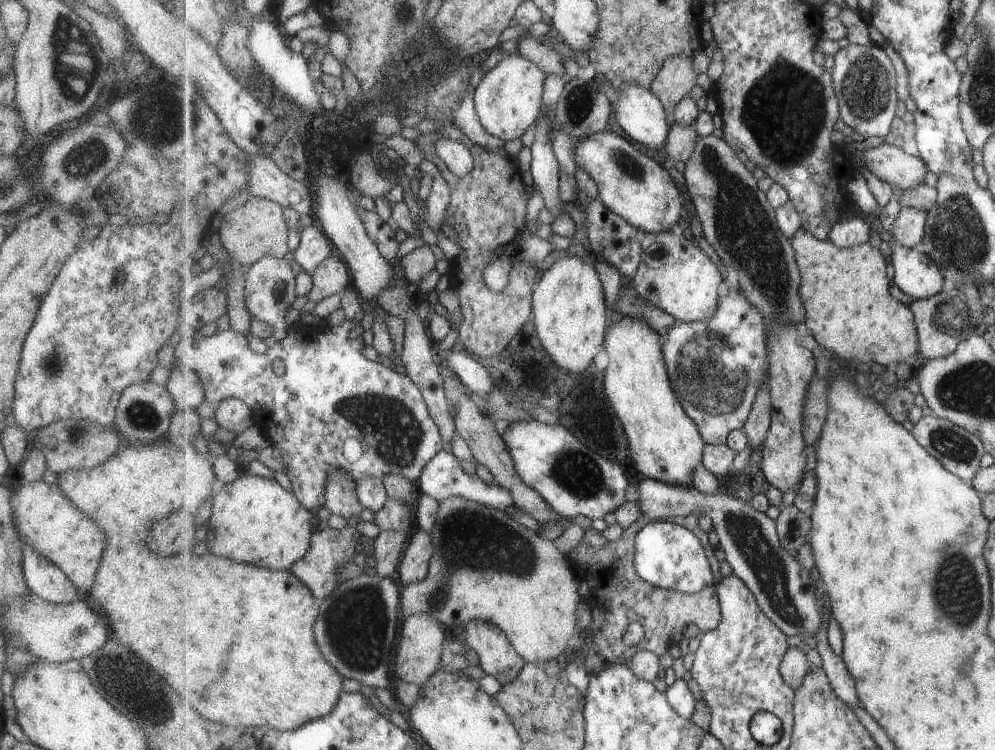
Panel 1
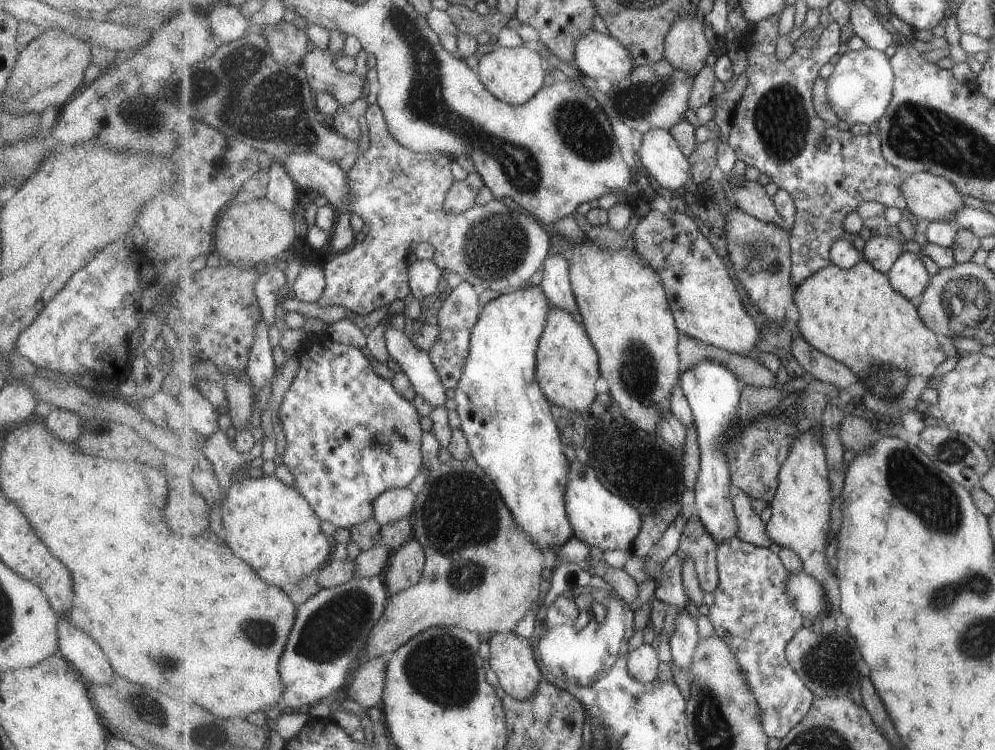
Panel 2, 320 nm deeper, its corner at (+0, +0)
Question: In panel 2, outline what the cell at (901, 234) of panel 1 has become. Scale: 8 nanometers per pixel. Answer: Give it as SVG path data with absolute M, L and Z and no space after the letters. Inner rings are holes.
M872 235L863 248L863 255L877 270L887 273L892 270L903 252L903 242L885 235Z

